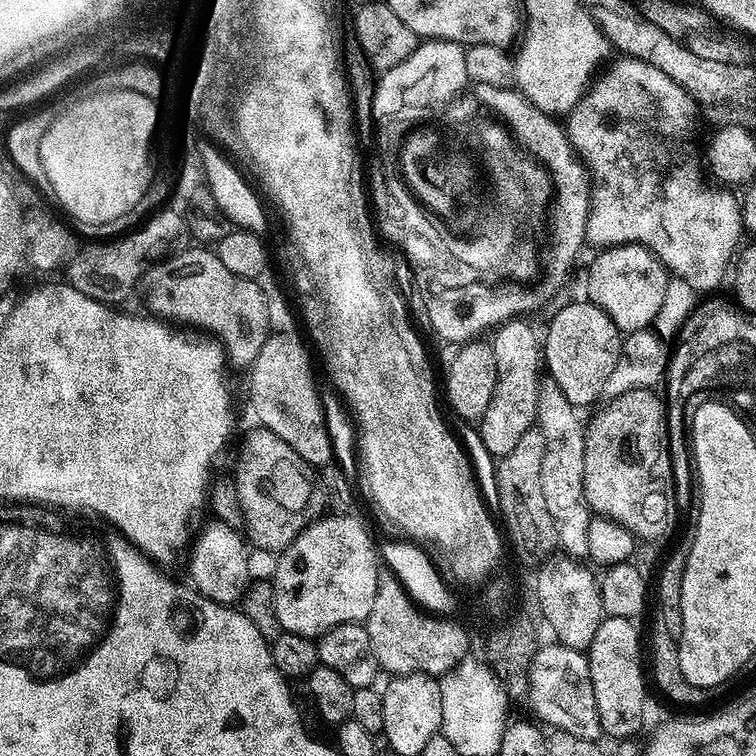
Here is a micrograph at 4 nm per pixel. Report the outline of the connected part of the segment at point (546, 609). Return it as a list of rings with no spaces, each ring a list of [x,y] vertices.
[[[553,554],[549,556],[543,564],[539,565],[538,571],[535,573],[537,576],[536,596],[534,595],[534,600],[543,616],[543,623],[548,623],[549,626],[552,627],[552,632],[556,635],[553,637],[555,637],[559,643],[581,650],[586,650],[590,646],[594,634],[598,634],[598,626],[604,621],[606,615],[604,607],[602,606],[600,581],[597,573],[594,574],[591,570],[593,571],[587,563],[581,562],[579,559],[563,554]]]

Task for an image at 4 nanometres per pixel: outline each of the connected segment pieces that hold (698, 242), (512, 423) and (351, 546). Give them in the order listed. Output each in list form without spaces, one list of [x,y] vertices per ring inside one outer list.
[[[616,58],[612,65],[609,63],[593,79],[584,97],[572,107],[572,111],[566,117],[566,131],[568,133],[568,144],[574,149],[580,161],[584,164],[591,180],[591,204],[589,206],[588,221],[585,226],[585,241],[589,245],[597,244],[597,249],[603,250],[613,248],[619,244],[640,244],[643,248],[650,249],[656,259],[668,269],[673,277],[676,276],[684,284],[689,284],[696,292],[708,292],[716,288],[724,280],[724,275],[729,275],[730,265],[738,252],[738,245],[741,243],[740,232],[745,231],[744,214],[742,211],[742,200],[739,195],[735,196],[732,191],[724,186],[717,186],[715,183],[707,184],[704,181],[705,169],[702,166],[702,148],[696,145],[696,114],[698,116],[698,105],[691,96],[673,78],[667,77],[657,66],[652,66],[646,61],[631,58]]]
[[[524,318],[505,321],[495,329],[496,337],[490,340],[494,362],[498,362],[498,378],[494,386],[494,398],[490,398],[490,406],[486,406],[486,414],[482,414],[478,428],[480,440],[492,458],[510,454],[522,434],[536,424],[542,379],[542,340],[526,321]]]
[[[356,514],[321,515],[296,535],[292,545],[279,553],[277,560],[280,561],[276,564],[276,576],[271,577],[271,582],[274,610],[278,610],[278,622],[283,631],[318,638],[334,626],[358,624],[368,619],[374,606],[374,594],[378,594],[378,574],[382,568],[378,563],[377,545],[372,545]]]

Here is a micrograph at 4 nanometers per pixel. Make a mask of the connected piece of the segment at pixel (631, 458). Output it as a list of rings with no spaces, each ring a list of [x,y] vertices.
[[[635,388],[621,396],[611,397],[605,408],[595,409],[597,412],[593,414],[592,421],[587,421],[584,430],[584,493],[589,508],[595,515],[618,522],[641,541],[662,539],[675,526],[678,515],[668,453],[666,404],[656,394],[651,388]]]

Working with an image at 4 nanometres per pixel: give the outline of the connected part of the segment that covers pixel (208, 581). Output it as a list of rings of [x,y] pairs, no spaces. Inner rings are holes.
[[[215,518],[209,521],[197,536],[195,533],[190,544],[192,557],[188,560],[188,572],[192,575],[191,583],[199,595],[214,602],[229,606],[239,605],[243,601],[244,591],[248,589],[254,576],[251,566],[248,565],[249,545],[237,529]]]

